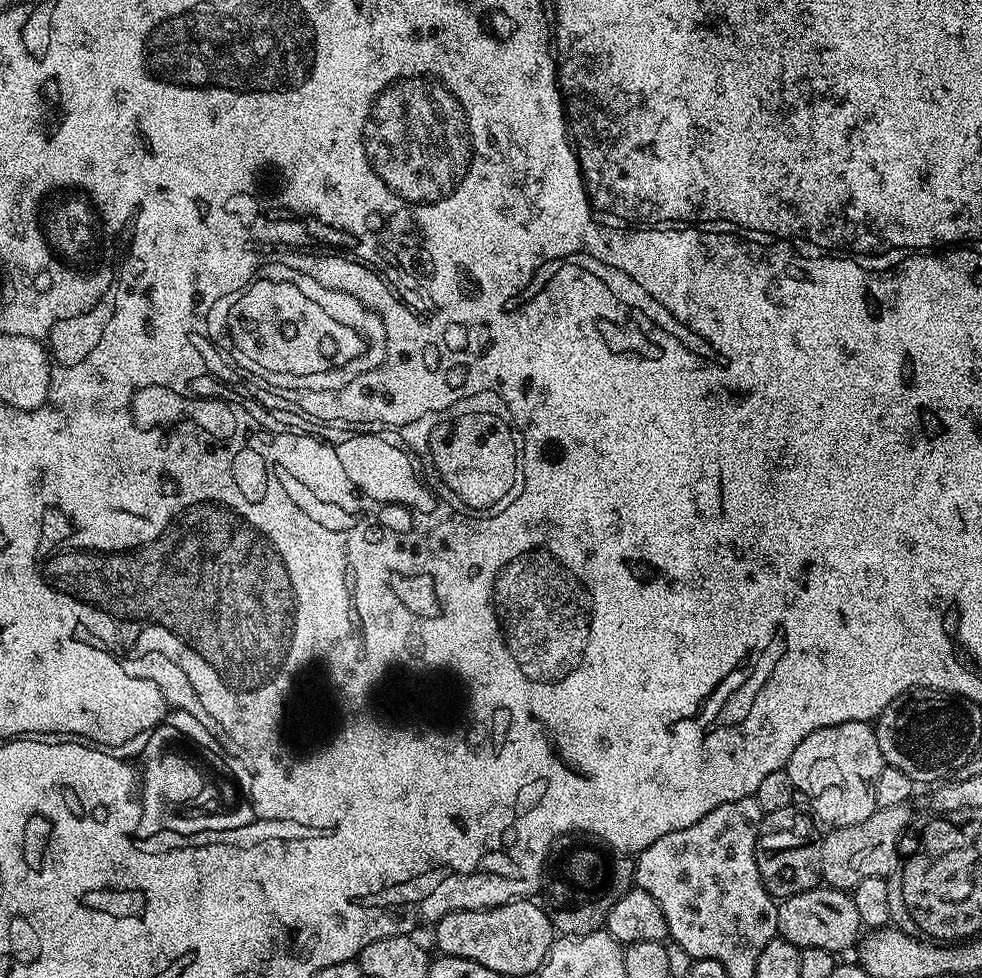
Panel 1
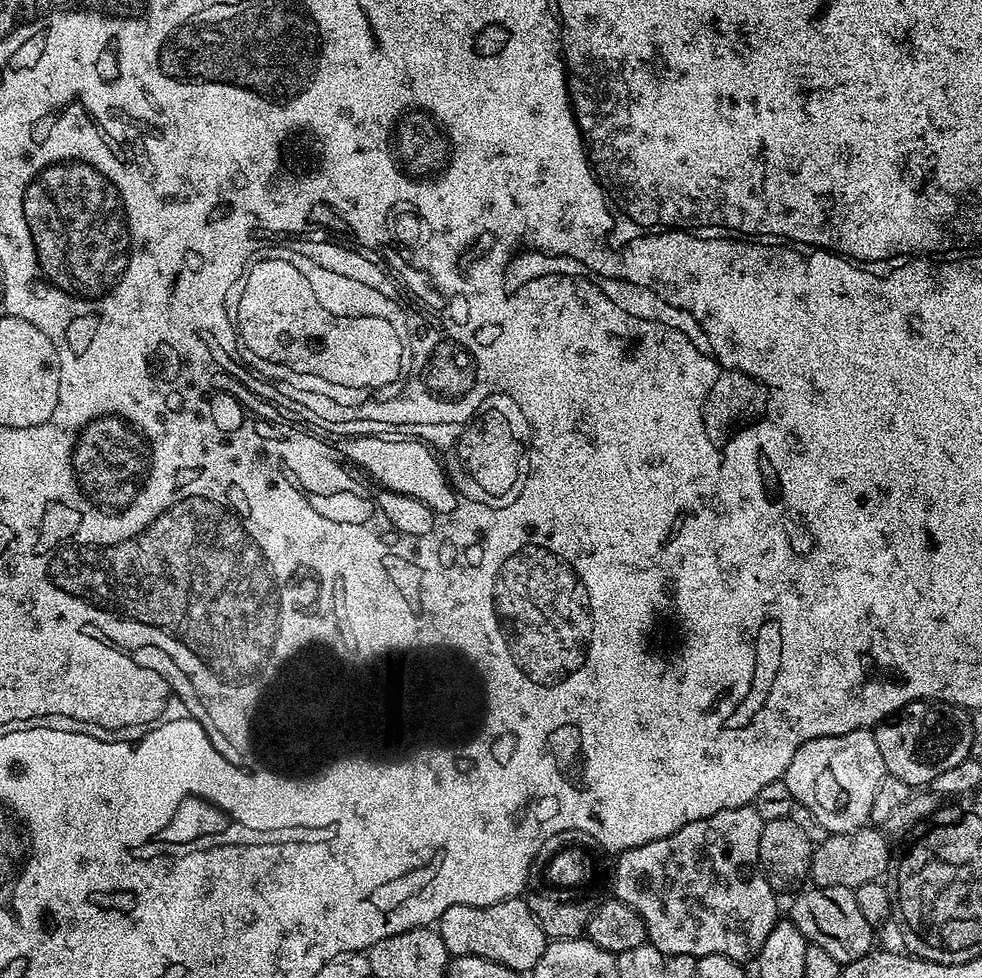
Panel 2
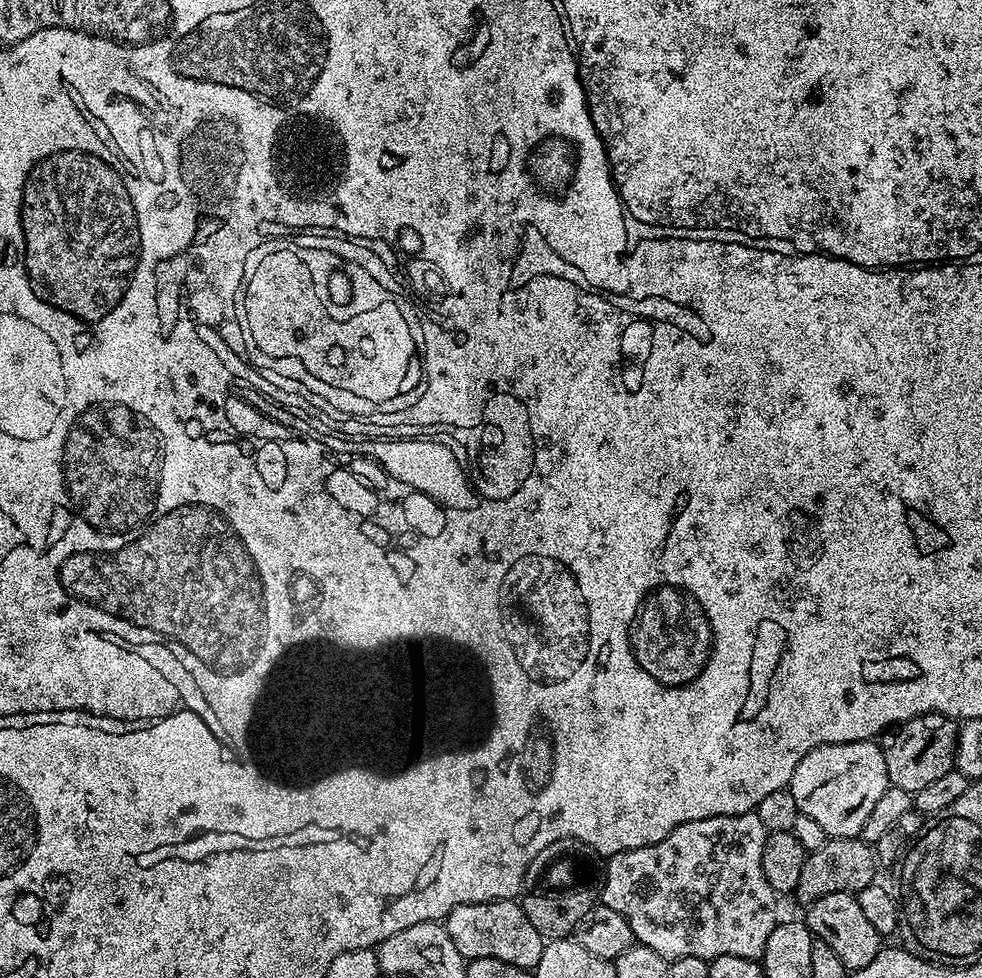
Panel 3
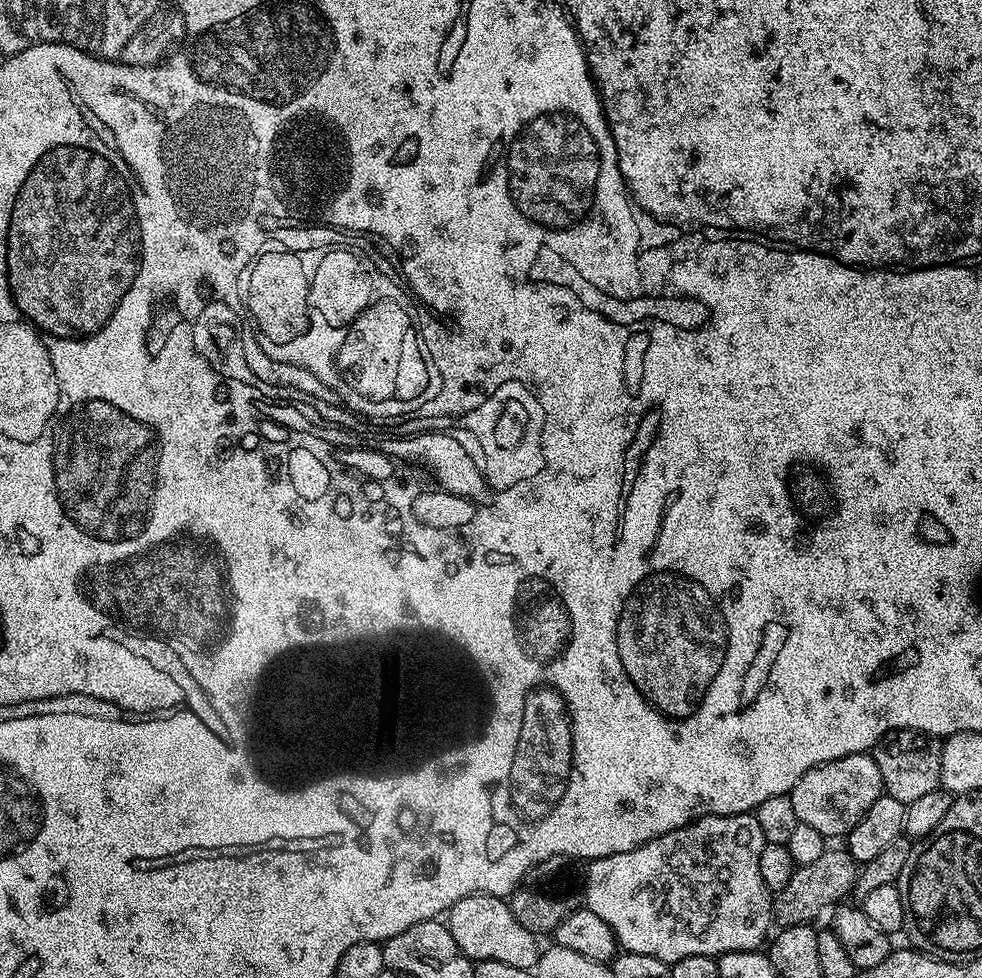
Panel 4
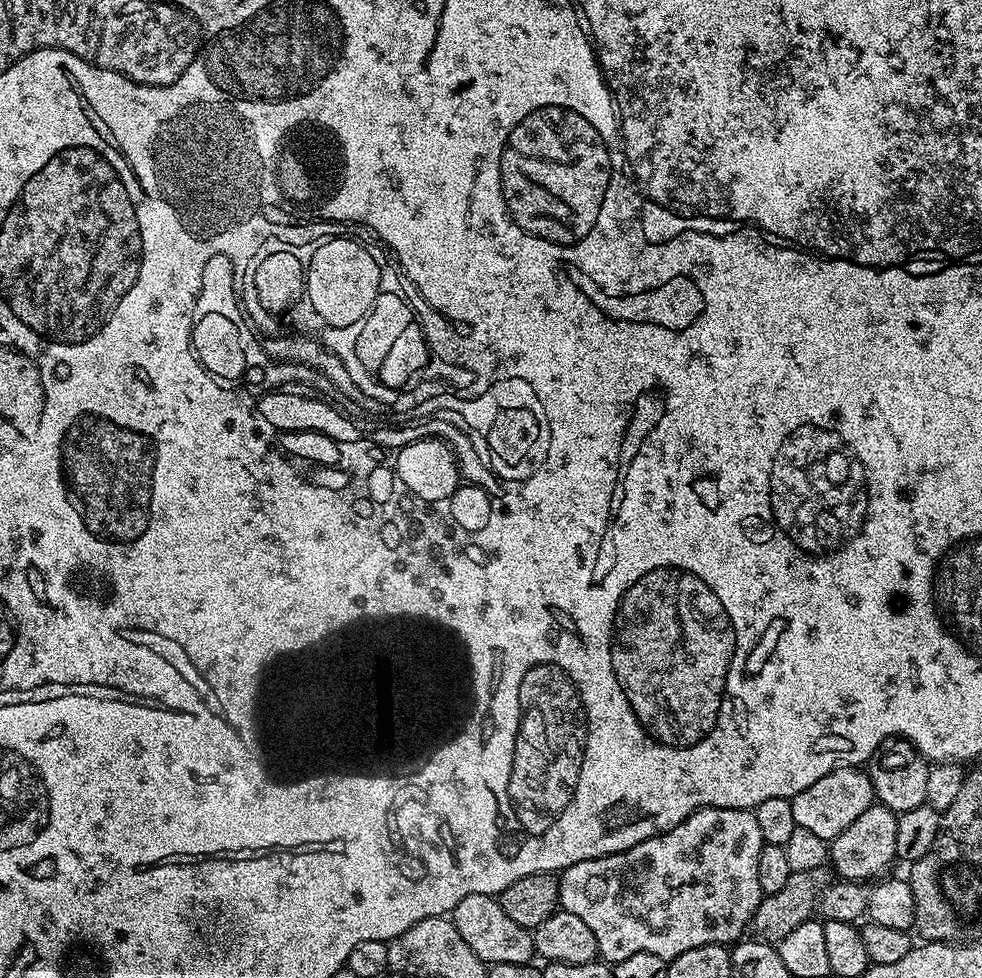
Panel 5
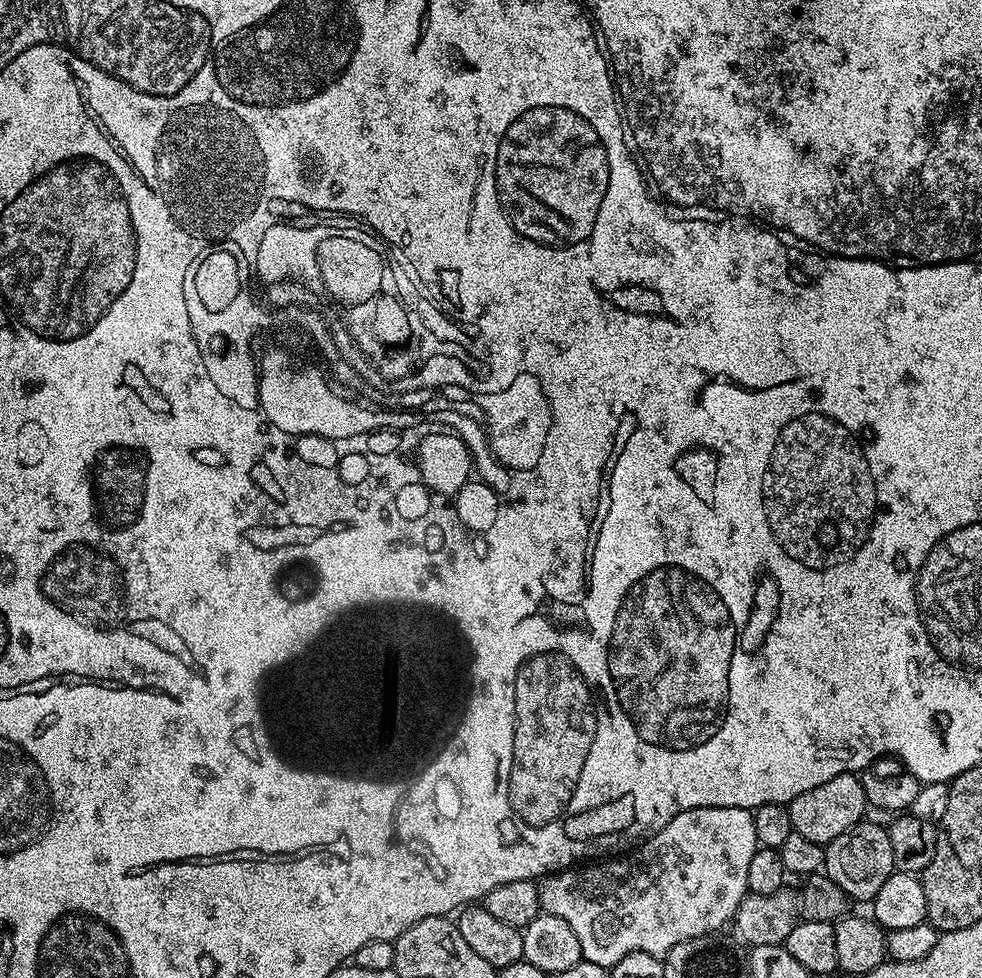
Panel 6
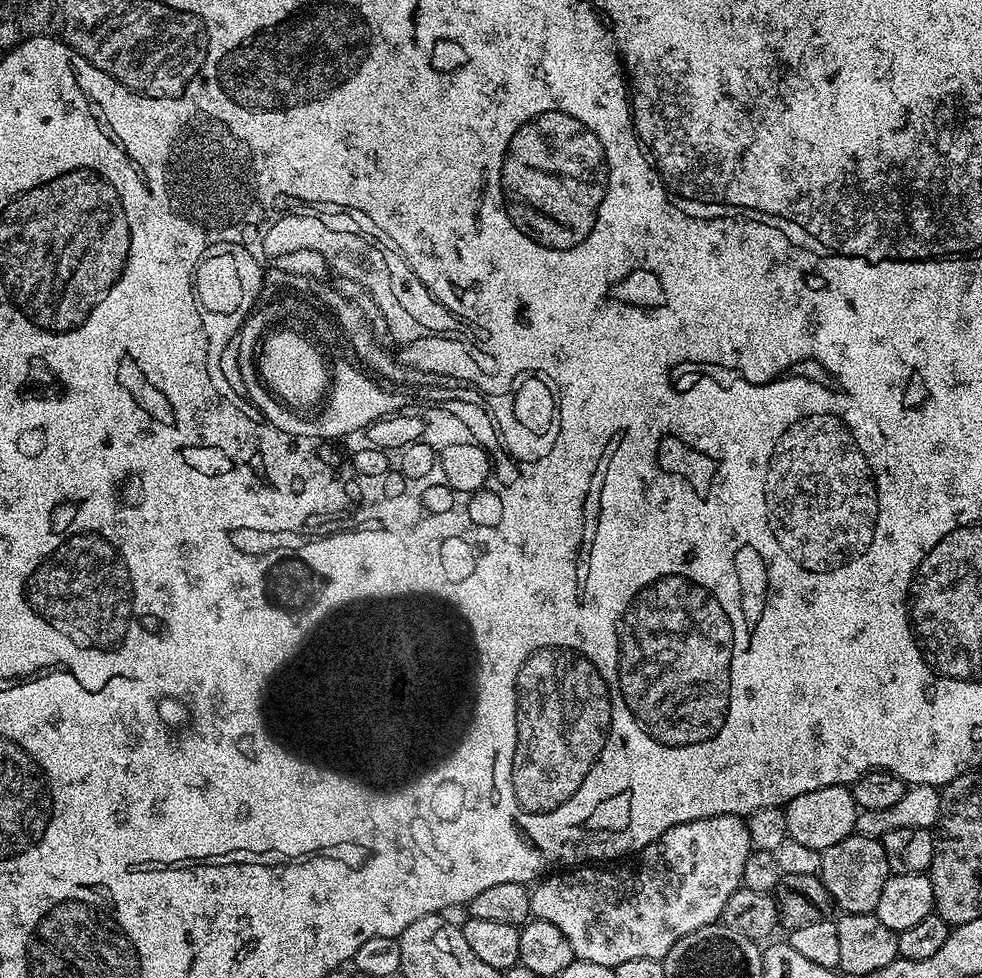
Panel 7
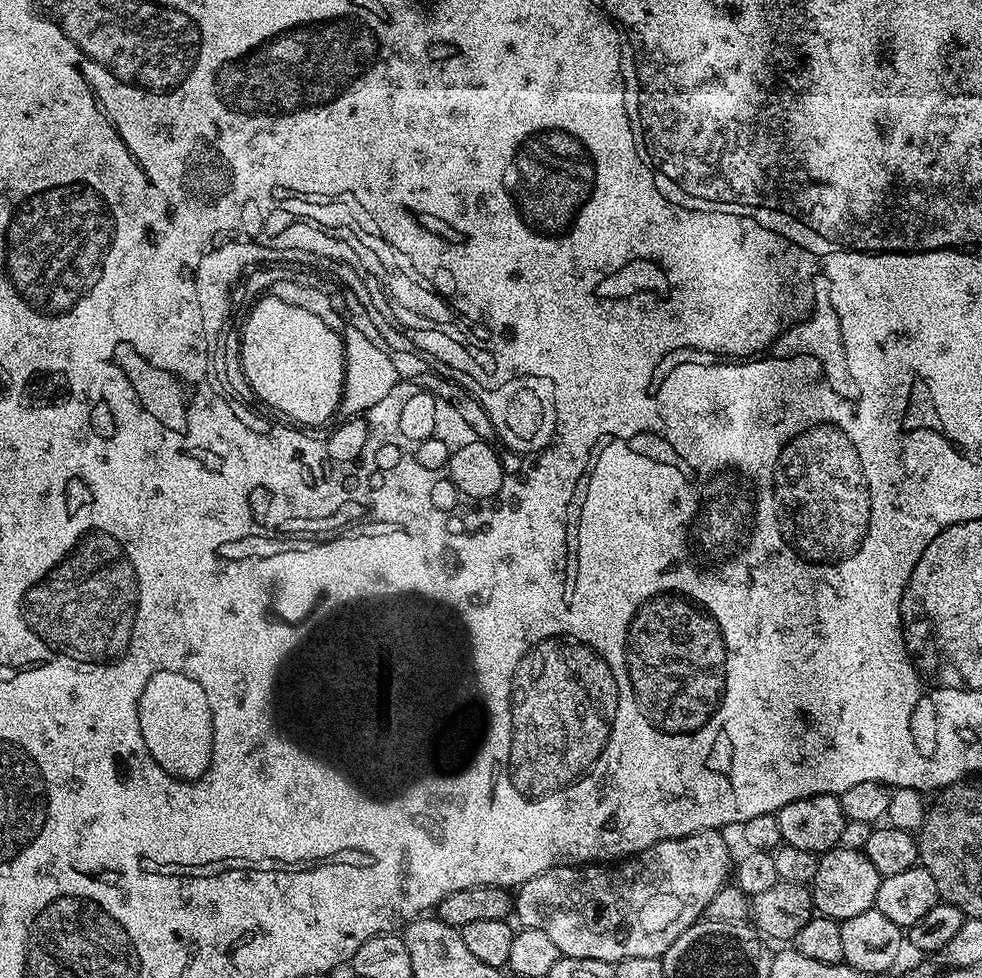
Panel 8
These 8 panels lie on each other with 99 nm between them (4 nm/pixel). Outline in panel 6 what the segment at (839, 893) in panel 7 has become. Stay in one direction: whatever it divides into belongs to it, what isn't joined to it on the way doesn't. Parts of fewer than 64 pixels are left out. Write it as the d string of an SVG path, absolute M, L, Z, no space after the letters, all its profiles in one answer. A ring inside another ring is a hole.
M861 822L850 826L846 834L838 834L829 844L823 845L823 875L829 876L853 901L870 902L882 890L882 882L896 871L894 850L890 850L890 834L883 824Z

